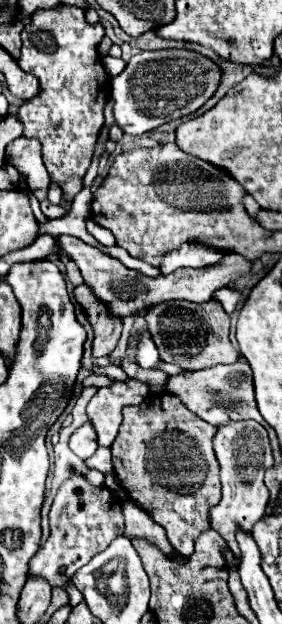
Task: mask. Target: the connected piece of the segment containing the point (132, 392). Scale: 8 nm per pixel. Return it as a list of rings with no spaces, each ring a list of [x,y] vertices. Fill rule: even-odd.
[[[136,379],[114,381],[108,387],[100,387],[88,403],[88,417],[98,433],[98,445],[110,447],[122,423],[122,409],[126,405],[138,405],[150,393],[152,387]]]

